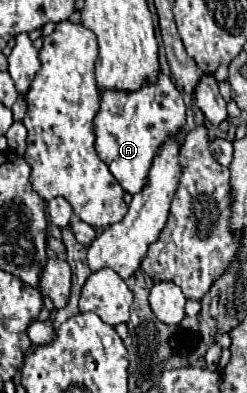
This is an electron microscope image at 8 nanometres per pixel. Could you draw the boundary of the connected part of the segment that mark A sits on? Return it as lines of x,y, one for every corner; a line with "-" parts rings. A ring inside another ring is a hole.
159,74
155,84
143,86
139,92
103,92
99,112
95,116
95,148
99,158
109,166
121,188
137,194
147,180
149,166
157,148
171,134
177,134
185,122
185,104
181,92
169,76

